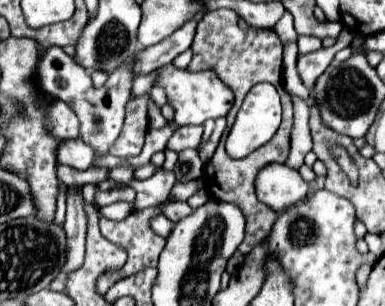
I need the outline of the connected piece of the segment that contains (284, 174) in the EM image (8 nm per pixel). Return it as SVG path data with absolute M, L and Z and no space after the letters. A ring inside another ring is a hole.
M267 165L257 175L257 197L275 213L283 213L307 197L307 183L287 165Z

